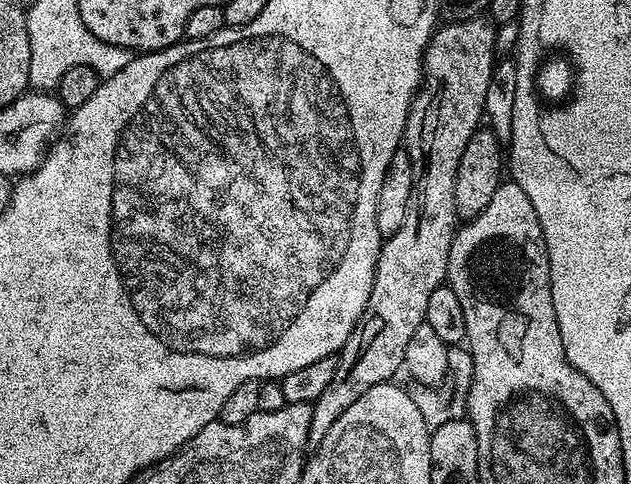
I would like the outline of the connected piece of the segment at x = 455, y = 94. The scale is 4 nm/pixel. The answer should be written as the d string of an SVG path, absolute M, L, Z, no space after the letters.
M479 17L459 23L443 22L430 36L430 44L422 55L423 80L418 94L410 103L410 112L406 118L404 149L410 155L414 174L412 193L408 197L408 213L404 213L404 225L400 225L400 229L396 229L396 233L383 242L374 270L374 284L368 297L368 305L359 317L354 332L336 356L336 373L328 389L324 389L324 393L320 393L320 397L312 405L307 448L317 449L320 441L324 441L324 433L332 429L336 417L340 417L340 413L344 413L344 409L348 409L352 401L360 401L360 397L364 397L368 389L391 382L395 378L394 374L403 370L404 349L407 348L408 340L426 322L428 297L432 297L432 292L446 283L448 253L452 249L454 232L460 226L454 196L456 169L460 165L460 153L464 153L464 145L468 145L468 137L479 130L484 119L484 97L488 94L488 81L492 81L492 69L496 62L495 30L495 24L489 18Z

